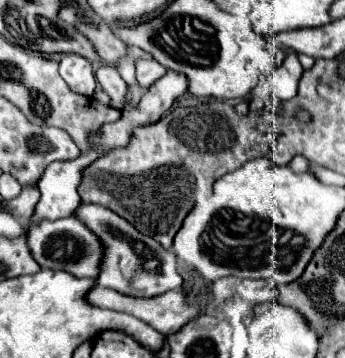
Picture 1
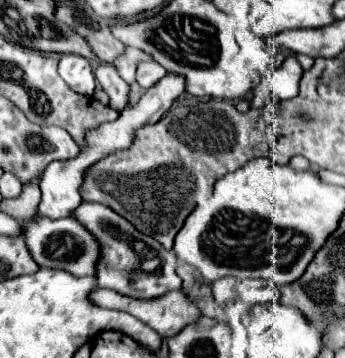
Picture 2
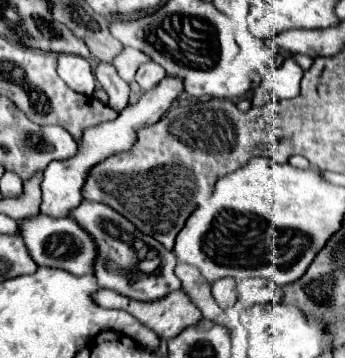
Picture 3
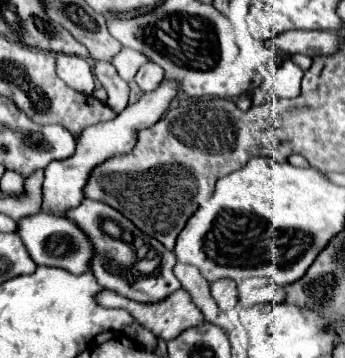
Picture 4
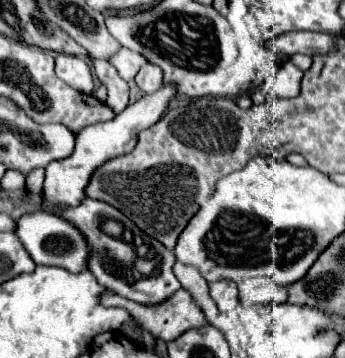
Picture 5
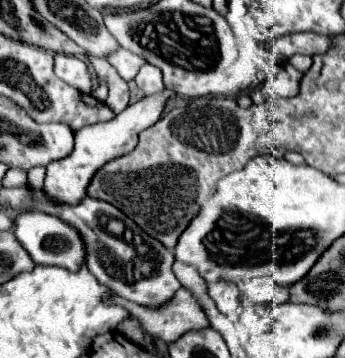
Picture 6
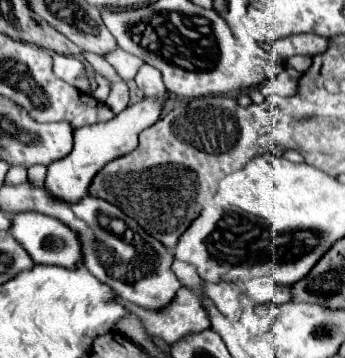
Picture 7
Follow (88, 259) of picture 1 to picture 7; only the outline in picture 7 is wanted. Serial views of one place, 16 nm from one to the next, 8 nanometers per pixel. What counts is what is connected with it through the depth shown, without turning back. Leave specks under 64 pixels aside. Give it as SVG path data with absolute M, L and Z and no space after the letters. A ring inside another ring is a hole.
M22 212L12 216L10 234L20 240L26 252L32 256L36 264L54 264L64 268L74 268L80 262L80 244L76 244L76 236L60 224L60 220L48 220L48 216L36 216L36 212Z

